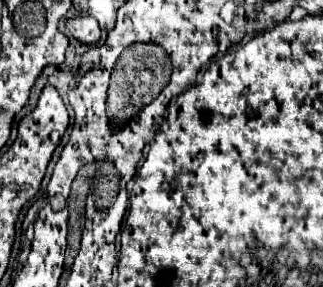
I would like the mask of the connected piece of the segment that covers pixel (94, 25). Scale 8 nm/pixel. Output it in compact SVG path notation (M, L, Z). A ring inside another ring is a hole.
M76 16L76 18L70 18L70 20L66 20L66 28L82 44L96 44L100 40L98 22L92 16Z

